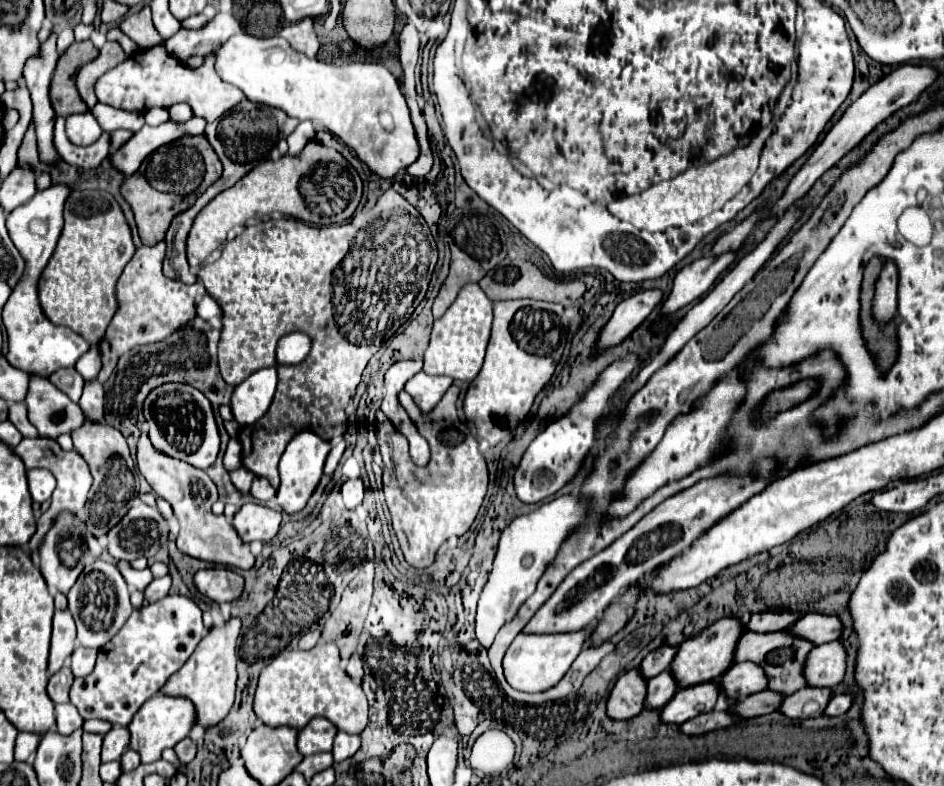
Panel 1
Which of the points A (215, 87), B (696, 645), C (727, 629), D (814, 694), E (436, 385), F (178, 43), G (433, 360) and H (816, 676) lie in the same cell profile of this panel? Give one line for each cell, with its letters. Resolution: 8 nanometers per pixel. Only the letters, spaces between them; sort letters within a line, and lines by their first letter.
A
B C
D
E
F
G
H

